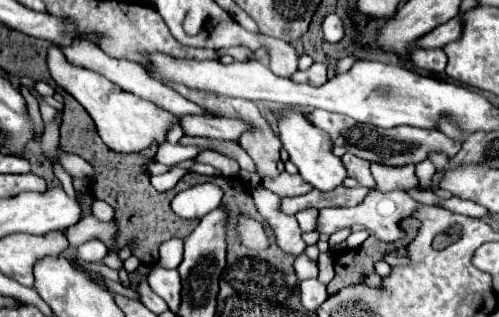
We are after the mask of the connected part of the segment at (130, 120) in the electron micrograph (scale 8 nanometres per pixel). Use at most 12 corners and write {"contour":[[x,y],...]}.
{"contour":[[57,47],[47,65],[119,153],[163,145],[179,117],[103,75]]}

